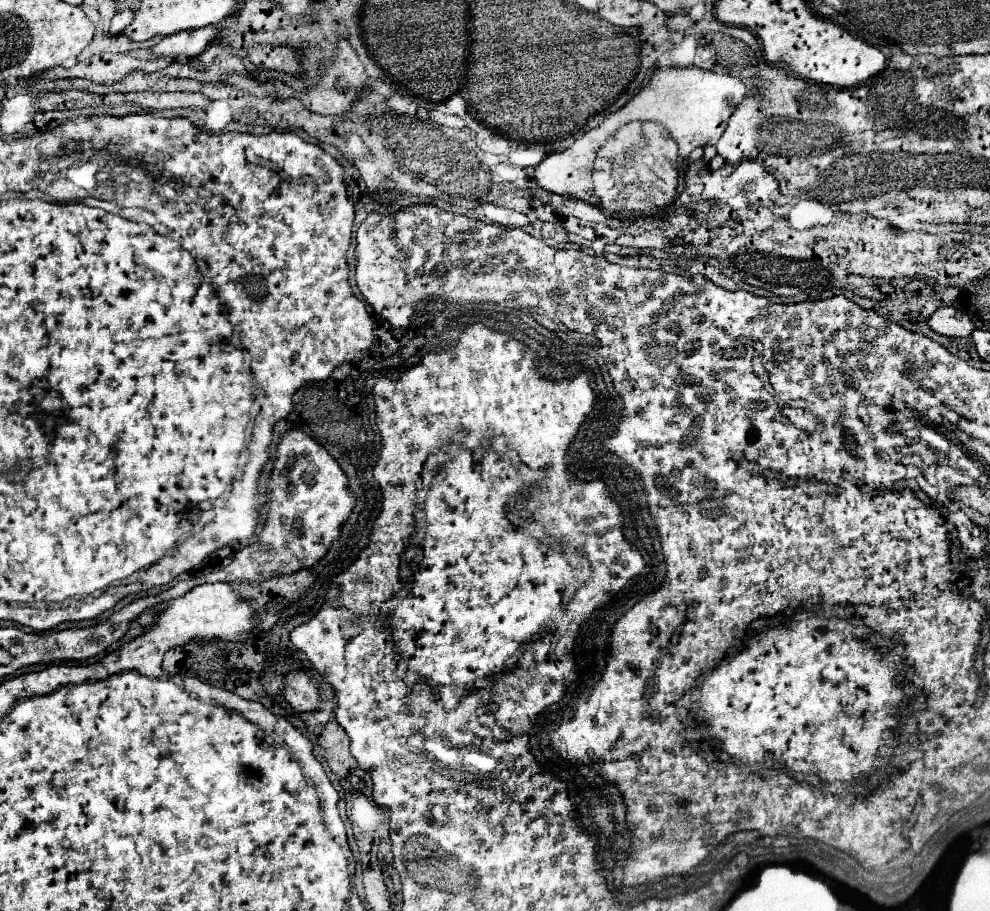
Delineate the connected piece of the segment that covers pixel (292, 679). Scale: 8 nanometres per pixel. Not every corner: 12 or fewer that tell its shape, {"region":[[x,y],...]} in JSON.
{"region":[[302,670],[286,676],[284,696],[298,712],[318,708],[320,694]]}

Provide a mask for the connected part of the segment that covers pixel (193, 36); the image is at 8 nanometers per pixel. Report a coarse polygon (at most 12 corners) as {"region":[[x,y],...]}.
{"region":[[216,26],[162,38],[154,56],[194,58],[212,44]]}

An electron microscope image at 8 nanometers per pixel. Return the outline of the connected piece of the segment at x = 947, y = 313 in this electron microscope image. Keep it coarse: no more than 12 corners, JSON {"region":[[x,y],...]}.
{"region":[[954,306],[938,308],[928,326],[950,338],[970,336],[974,322]]}

